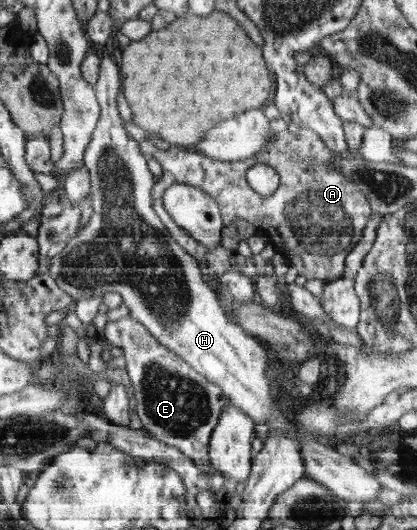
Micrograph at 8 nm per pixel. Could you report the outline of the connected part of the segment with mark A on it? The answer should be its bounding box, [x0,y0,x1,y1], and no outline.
[141,129,373,282]

